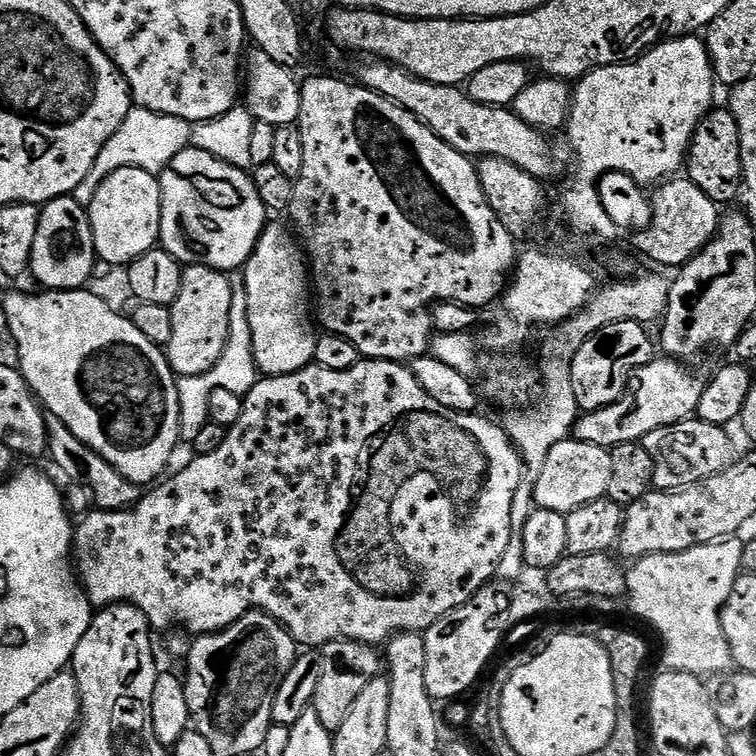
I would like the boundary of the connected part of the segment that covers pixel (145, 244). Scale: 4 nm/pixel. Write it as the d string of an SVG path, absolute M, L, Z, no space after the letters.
M138 168L115 170L98 186L93 202L87 206L87 209L94 234L96 254L103 263L127 266L142 254L157 247L160 238L160 219L162 218L162 194L160 193L159 179L146 170Z

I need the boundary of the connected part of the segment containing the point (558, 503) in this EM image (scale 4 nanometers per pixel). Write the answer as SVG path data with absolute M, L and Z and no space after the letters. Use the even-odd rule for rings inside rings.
M569 438L558 442L549 452L543 453L544 465L536 476L536 508L569 513L586 502L605 499L610 486L611 451L594 446L585 440Z

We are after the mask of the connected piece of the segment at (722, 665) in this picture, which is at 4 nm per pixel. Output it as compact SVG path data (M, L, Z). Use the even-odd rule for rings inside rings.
M728 537L726 540L719 541L714 544L703 544L702 546L694 546L690 550L682 550L681 552L671 552L670 554L650 554L649 556L643 556L641 560L635 561L627 569L628 573L628 590L626 593L626 600L632 603L632 608L645 620L648 624L653 624L654 627L660 631L660 636L664 639L664 660L669 669L674 672L689 672L695 676L701 678L709 678L715 672L724 674L733 667L732 655L730 654L730 646L726 642L726 634L722 630L722 618L720 617L720 611L722 606L726 602L726 598L730 598L730 590L734 590L734 582L736 577L741 575L742 565L744 562L744 546L745 541L740 540L739 537Z

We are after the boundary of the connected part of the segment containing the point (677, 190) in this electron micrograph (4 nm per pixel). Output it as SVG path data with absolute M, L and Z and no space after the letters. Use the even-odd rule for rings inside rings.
M669 178L653 192L650 196L652 221L647 229L635 233L635 251L641 257L649 256L654 263L664 268L679 270L715 238L722 212L713 200L706 198L706 194L702 194L702 190L698 190L698 186L694 186L694 182L687 178Z

